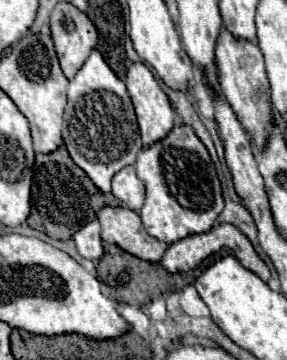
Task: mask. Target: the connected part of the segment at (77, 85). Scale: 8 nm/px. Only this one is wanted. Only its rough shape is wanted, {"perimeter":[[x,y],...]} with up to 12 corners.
{"perimeter":[[97,49],[69,83],[63,141],[101,191],[143,145]]}

